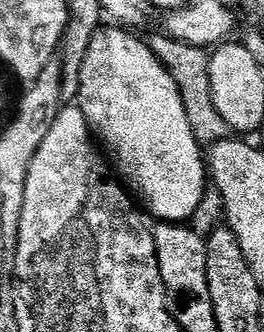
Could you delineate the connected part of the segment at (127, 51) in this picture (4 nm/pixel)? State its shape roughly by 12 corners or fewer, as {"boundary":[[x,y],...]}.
{"boundary":[[98,28],[76,104],[155,221],[202,204],[208,164],[141,35]]}

